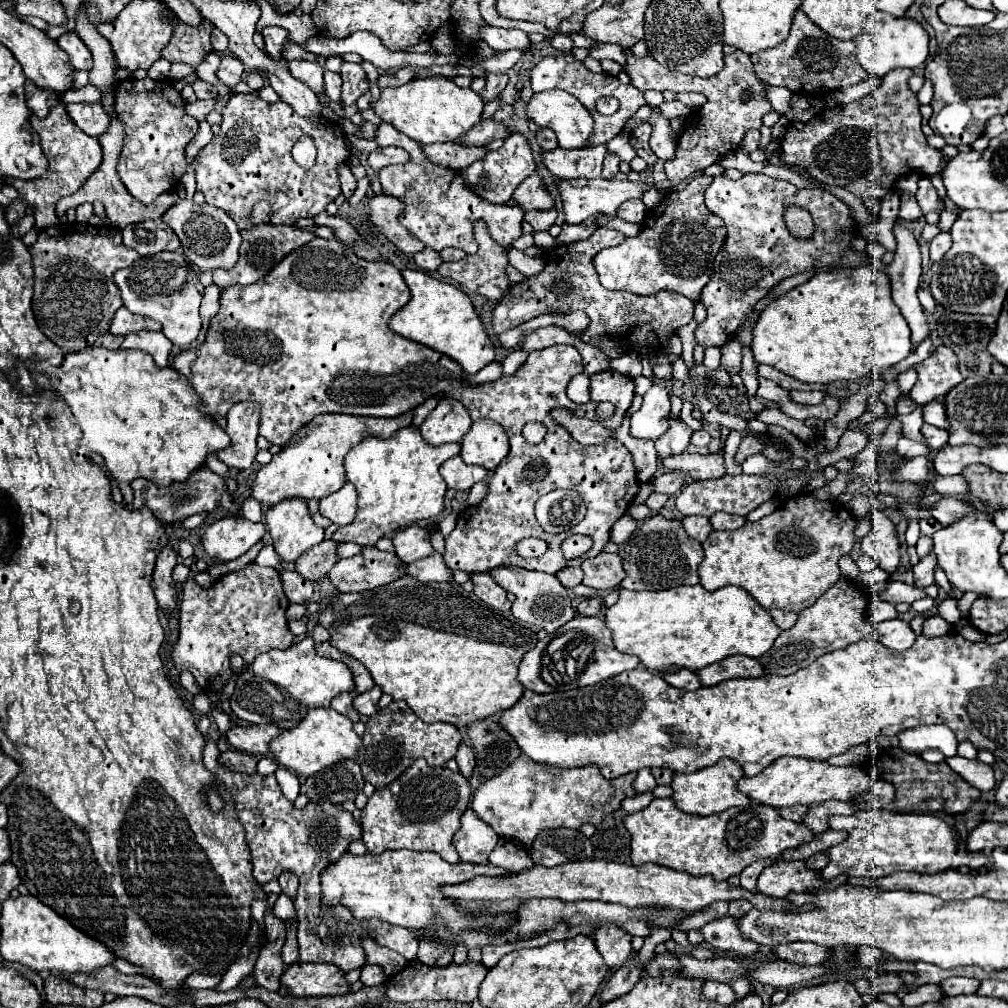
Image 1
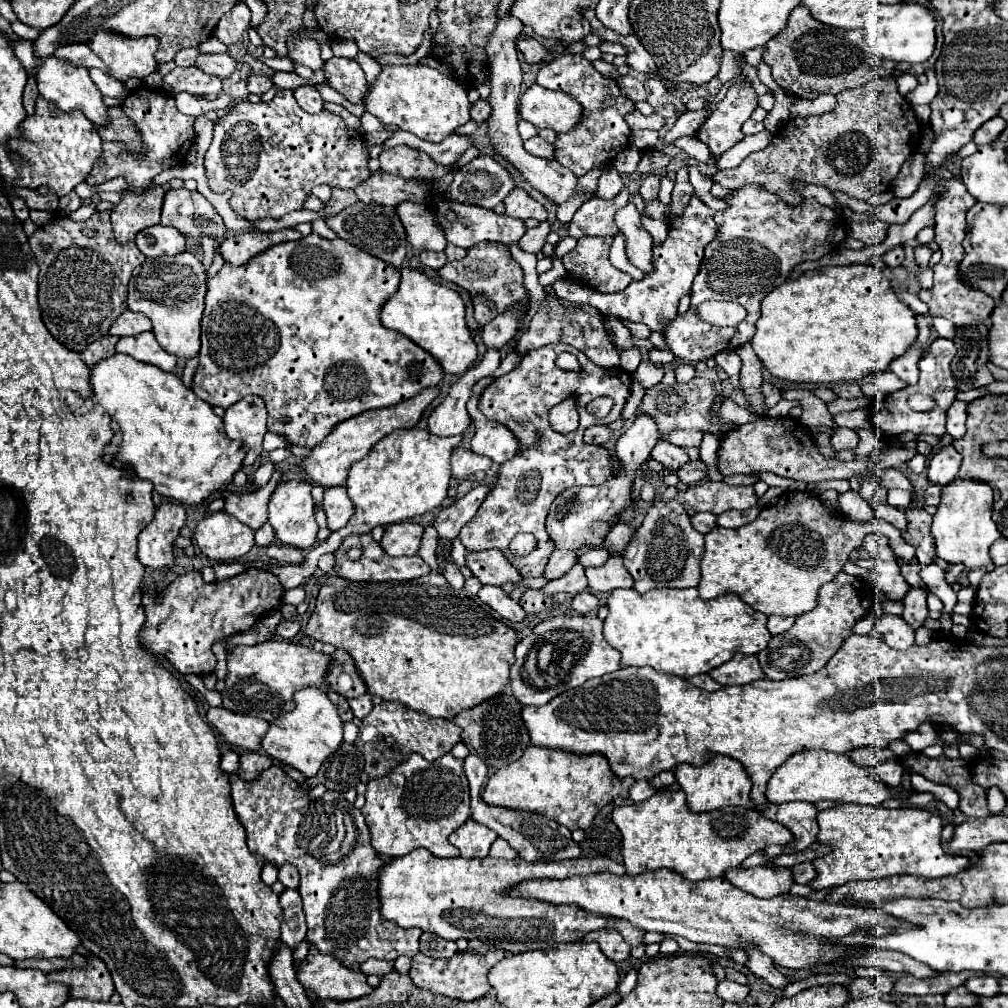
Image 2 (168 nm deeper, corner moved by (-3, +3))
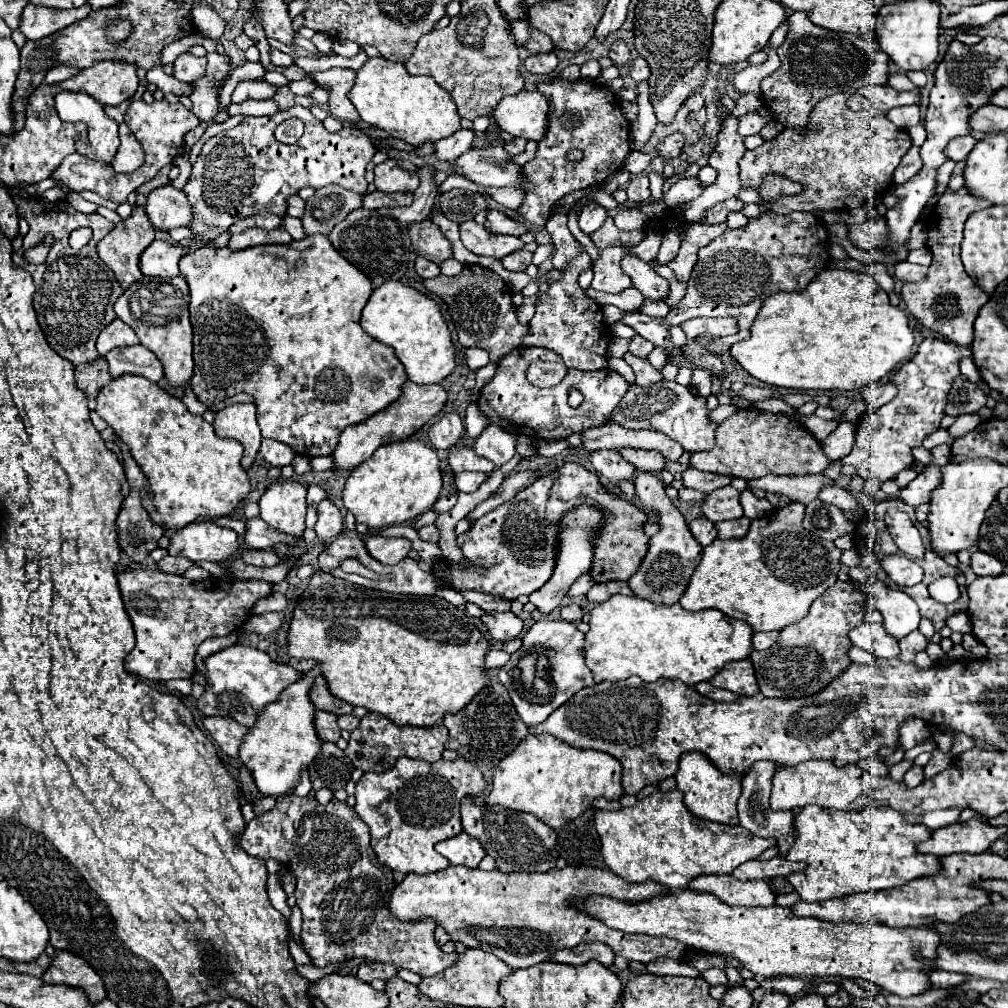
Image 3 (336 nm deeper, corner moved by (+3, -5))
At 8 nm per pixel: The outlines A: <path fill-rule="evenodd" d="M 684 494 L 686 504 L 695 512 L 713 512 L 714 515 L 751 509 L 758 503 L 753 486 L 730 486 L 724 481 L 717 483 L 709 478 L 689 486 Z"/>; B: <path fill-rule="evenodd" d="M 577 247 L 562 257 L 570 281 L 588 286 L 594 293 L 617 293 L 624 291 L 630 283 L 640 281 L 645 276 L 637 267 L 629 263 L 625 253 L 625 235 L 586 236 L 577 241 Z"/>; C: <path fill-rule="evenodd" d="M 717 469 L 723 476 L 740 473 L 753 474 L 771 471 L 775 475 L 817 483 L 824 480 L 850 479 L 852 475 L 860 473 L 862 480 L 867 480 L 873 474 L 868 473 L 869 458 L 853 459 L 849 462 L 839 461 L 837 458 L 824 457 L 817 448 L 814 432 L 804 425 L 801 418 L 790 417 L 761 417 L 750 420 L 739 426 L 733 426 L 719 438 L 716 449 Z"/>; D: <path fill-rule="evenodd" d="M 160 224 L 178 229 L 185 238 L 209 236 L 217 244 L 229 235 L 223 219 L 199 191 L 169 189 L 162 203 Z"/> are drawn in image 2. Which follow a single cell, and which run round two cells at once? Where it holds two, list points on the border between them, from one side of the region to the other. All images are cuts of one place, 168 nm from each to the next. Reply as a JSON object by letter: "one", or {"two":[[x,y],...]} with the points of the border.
{"A":"one","B":{"two":[[613,236],[608,250],[608,259],[616,268],[625,271],[633,279]]},"C":"one","D":"one"}

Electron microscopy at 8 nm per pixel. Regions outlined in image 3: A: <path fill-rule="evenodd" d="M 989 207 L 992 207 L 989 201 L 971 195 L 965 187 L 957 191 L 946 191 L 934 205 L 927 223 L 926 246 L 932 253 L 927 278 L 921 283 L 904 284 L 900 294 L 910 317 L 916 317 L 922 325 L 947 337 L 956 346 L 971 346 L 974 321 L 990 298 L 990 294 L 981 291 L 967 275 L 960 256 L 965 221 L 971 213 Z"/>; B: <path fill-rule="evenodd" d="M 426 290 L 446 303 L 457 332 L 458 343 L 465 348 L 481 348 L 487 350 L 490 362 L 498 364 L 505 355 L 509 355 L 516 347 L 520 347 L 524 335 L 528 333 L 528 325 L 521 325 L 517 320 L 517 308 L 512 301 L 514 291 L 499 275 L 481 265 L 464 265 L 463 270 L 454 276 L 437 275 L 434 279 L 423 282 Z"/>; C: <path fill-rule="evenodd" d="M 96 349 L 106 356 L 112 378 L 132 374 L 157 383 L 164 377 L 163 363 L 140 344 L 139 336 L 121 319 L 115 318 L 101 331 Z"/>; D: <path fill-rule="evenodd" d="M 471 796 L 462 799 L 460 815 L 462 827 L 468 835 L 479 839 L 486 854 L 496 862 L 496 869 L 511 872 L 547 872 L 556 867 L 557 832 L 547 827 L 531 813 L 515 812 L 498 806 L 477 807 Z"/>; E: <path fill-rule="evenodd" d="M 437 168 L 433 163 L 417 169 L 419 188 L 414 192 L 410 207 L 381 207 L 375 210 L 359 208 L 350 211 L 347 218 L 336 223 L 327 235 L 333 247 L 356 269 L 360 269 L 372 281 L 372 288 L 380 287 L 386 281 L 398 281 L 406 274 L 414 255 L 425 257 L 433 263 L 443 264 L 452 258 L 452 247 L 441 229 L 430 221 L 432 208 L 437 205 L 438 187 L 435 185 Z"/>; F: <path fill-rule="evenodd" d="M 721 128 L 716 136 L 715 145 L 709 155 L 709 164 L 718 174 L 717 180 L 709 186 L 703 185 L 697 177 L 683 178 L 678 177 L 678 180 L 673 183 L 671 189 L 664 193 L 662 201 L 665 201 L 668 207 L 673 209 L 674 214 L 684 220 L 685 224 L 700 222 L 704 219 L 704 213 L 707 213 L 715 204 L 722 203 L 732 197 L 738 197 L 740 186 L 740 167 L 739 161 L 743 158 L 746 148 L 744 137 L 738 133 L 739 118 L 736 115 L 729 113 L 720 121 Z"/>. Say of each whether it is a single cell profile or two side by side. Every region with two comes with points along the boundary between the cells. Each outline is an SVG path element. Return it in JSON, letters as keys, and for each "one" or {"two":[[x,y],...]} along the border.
{"A":"one","B":"one","C":{"two":[[140,344],[117,346],[112,348],[106,355]]},"D":"one","E":{"two":[[429,218],[413,221],[407,227],[413,255]]},"F":{"two":[[706,186],[698,196],[686,203],[677,205],[673,209]]}}

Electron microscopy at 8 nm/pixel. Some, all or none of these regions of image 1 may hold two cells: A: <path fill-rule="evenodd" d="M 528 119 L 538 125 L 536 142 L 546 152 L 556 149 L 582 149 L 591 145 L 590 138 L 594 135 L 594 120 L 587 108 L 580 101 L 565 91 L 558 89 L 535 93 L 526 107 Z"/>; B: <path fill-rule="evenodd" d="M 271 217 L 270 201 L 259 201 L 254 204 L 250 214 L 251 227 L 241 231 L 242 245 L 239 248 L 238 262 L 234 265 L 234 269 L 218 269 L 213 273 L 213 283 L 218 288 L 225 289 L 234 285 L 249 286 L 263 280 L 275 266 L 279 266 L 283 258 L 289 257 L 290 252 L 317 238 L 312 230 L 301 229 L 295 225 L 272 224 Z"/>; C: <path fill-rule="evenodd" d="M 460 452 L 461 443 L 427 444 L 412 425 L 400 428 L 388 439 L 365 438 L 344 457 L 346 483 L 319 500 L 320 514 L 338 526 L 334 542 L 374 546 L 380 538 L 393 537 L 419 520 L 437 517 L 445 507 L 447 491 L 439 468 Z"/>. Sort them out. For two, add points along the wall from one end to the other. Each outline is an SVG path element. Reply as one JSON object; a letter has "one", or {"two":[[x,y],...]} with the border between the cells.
{"A":{"two":[[539,127],[549,127],[555,133],[559,147]]},"B":"one","C":{"two":[[346,481],[357,491],[355,516],[349,523],[338,527]]}}

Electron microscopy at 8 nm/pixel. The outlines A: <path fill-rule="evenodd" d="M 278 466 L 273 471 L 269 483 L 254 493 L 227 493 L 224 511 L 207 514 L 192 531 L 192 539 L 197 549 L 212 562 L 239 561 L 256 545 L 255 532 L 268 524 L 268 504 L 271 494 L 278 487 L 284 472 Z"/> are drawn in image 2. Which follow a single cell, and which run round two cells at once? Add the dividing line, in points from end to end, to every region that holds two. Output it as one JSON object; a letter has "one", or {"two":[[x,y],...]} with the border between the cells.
{"A":{"two":[[223,511],[236,517],[255,531]]}}

